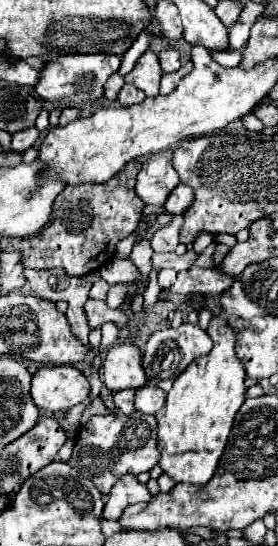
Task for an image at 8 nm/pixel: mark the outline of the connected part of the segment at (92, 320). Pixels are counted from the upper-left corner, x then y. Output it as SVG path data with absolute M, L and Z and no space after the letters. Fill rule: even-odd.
M88 300L84 304L84 314L88 318L90 330L96 330L96 328L100 328L106 322L114 322L118 330L128 326L128 316L122 310L108 308L104 300Z

